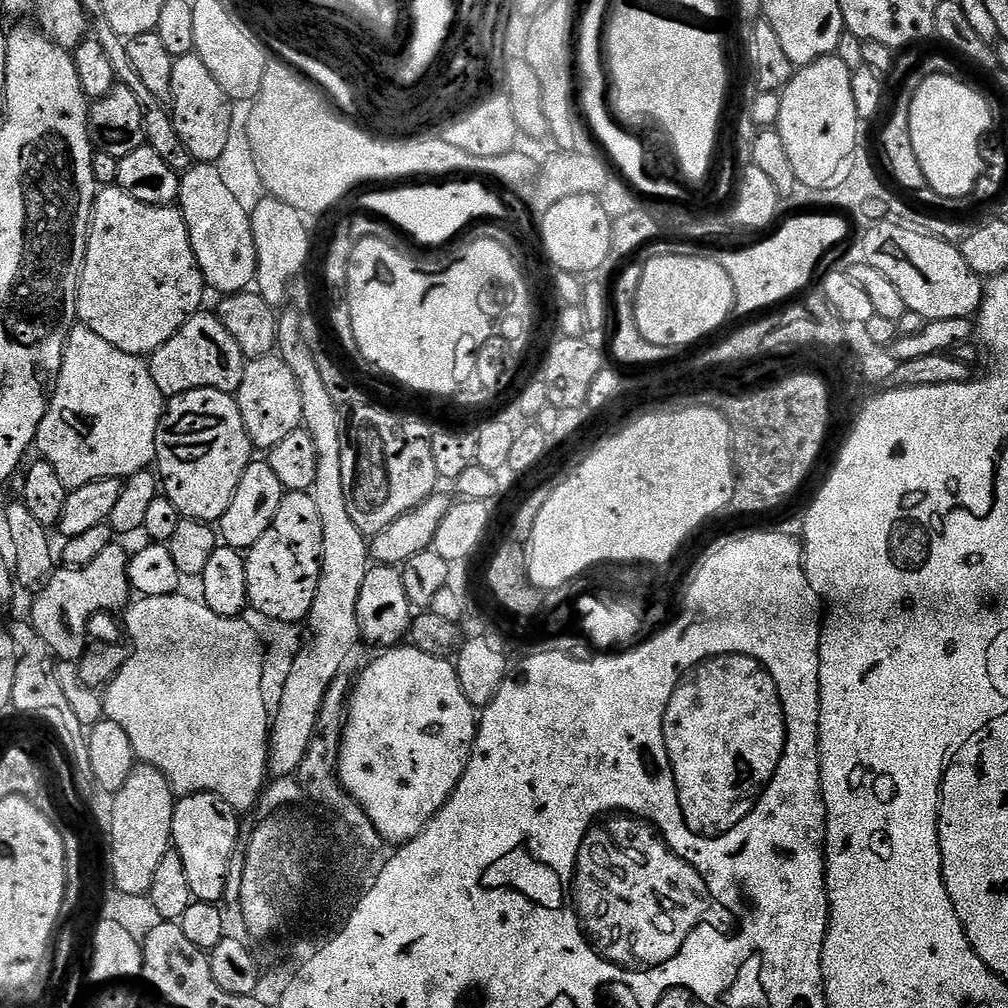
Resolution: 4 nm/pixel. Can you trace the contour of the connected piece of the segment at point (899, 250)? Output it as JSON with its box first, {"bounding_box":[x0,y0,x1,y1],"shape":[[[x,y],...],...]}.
{"bounding_box":[863,222,985,322],"shape":[[[876,222],[870,228],[864,236],[863,263],[894,282],[913,317],[921,316],[921,321],[927,322],[942,318],[972,318],[979,313],[985,285],[981,277],[966,266],[966,258],[962,258],[957,245],[927,236],[925,232],[915,232],[899,222]]]}

